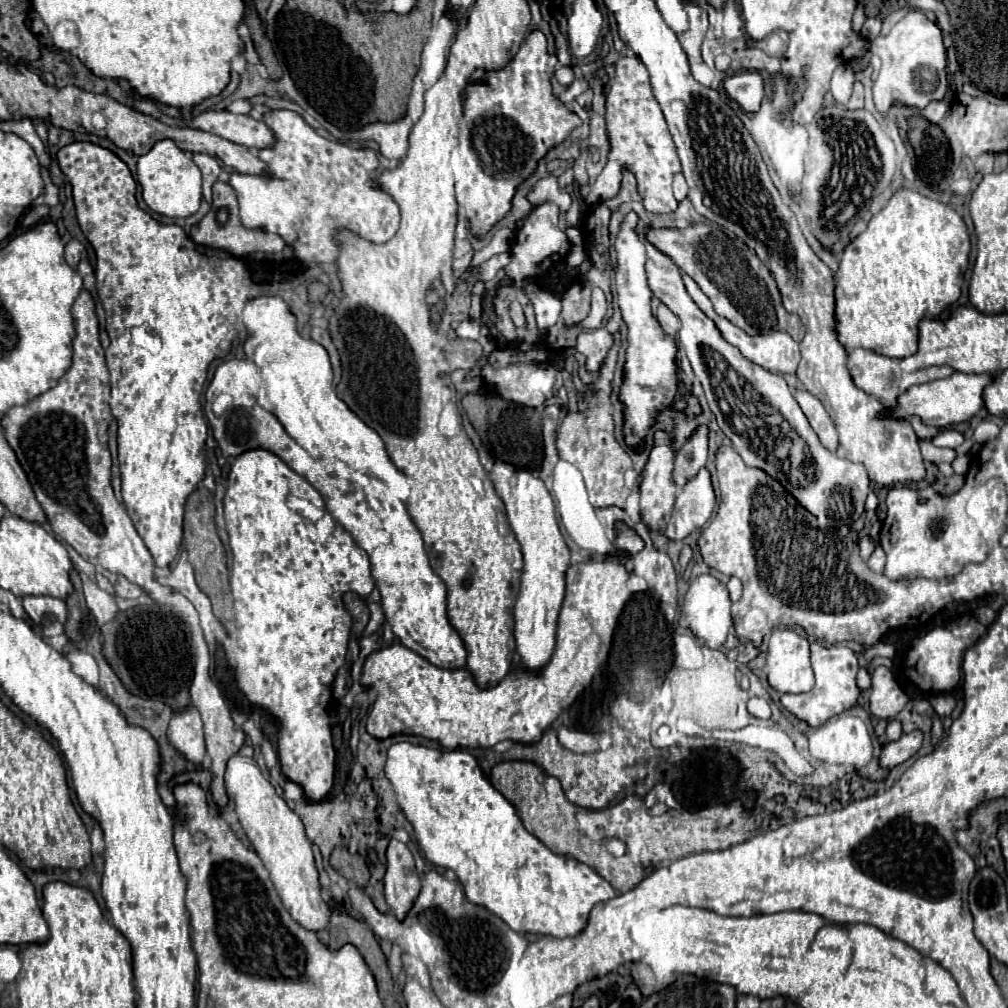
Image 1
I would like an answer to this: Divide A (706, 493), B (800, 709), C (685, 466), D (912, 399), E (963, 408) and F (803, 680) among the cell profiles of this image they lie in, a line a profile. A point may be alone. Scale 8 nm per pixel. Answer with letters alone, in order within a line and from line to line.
A
B
C
D E
F

